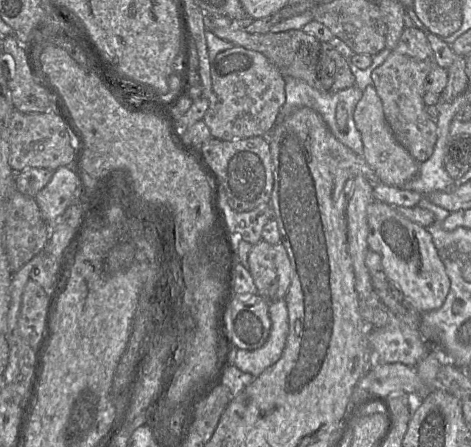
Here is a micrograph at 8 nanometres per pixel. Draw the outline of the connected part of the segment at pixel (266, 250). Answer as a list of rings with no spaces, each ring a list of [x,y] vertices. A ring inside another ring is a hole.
[[[260,240],[248,254],[249,272],[257,294],[269,302],[283,299],[291,284],[292,267],[286,248]]]

